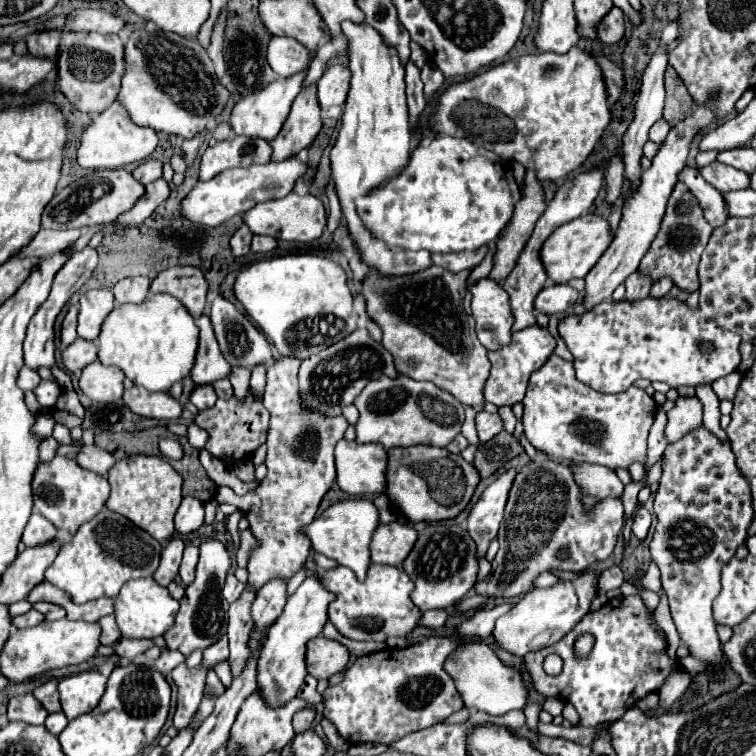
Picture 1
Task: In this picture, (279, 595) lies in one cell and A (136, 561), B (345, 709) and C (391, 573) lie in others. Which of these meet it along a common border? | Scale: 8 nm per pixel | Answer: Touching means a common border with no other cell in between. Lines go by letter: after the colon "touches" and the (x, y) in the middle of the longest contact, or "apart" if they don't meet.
A: apart
B: apart
C: apart

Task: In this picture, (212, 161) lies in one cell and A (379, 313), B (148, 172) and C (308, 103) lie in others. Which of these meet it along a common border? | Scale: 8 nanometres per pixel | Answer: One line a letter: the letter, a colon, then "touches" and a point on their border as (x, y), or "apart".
A: apart
B: apart
C: touches (271, 149)

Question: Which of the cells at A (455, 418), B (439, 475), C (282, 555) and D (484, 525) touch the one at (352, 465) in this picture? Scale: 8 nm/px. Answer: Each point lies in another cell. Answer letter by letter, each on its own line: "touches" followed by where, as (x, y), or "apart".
A: touches (372, 442)
B: touches (384, 472)
C: touches (334, 460)
D: apart

